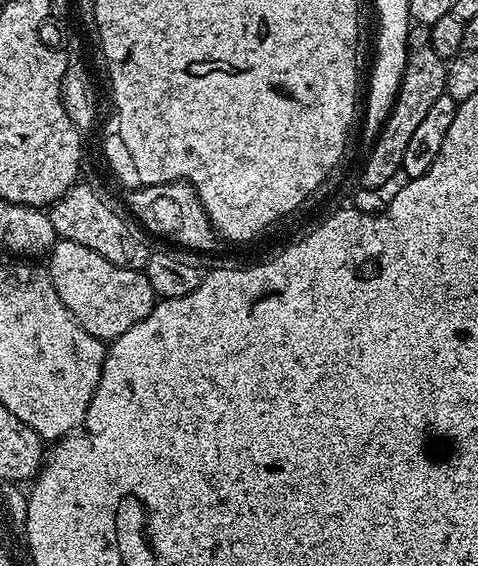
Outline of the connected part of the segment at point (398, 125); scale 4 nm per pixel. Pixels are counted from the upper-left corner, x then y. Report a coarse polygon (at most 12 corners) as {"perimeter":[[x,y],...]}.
{"perimeter":[[413,24],[401,85],[364,161],[363,188],[402,170],[402,154],[444,94],[446,61]]}

